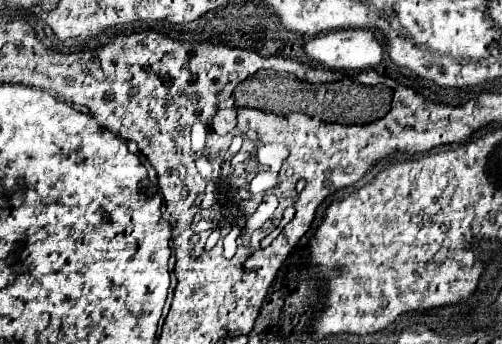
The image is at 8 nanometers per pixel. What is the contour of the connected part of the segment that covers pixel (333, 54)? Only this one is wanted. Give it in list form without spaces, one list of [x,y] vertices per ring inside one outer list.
[[[334,30],[304,44],[310,60],[326,70],[368,70],[382,62],[382,46],[370,30]]]

